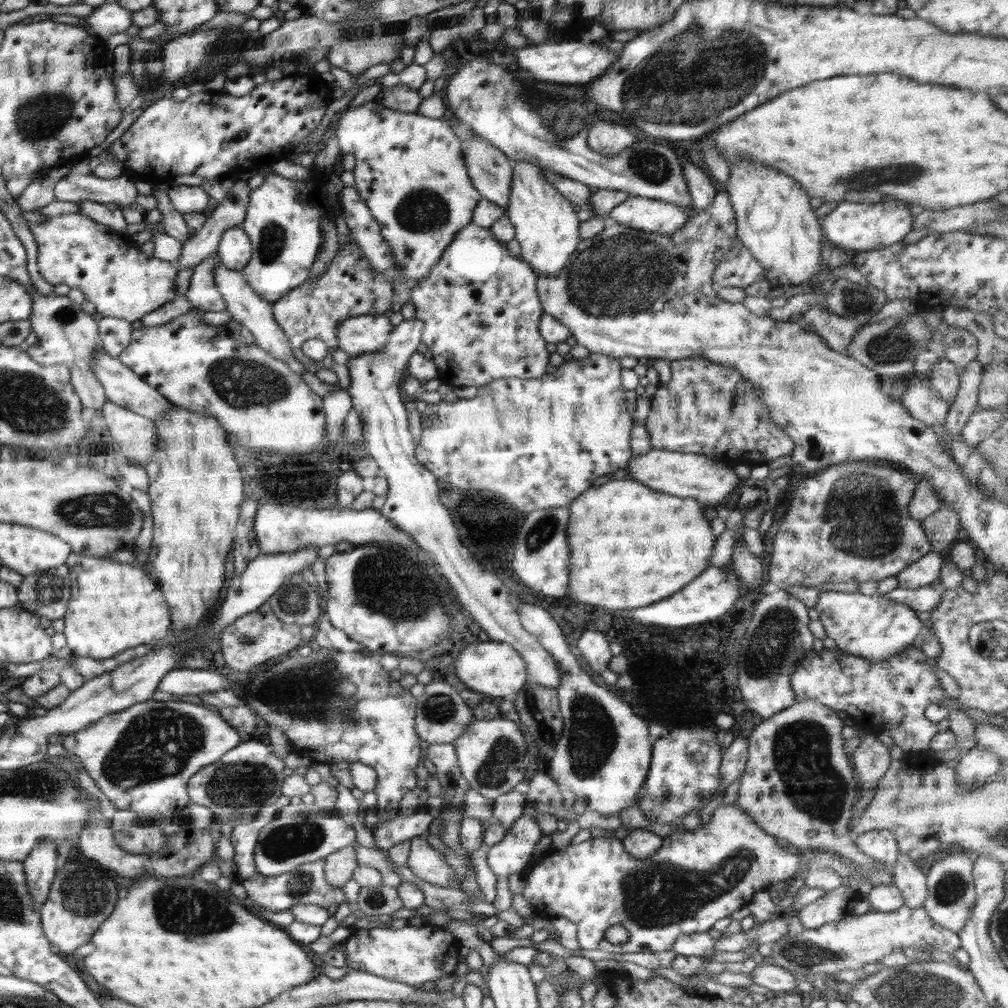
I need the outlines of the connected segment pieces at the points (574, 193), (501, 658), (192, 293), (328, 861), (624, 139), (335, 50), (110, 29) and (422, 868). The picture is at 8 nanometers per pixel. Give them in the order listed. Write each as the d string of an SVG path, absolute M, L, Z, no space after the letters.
M542 167L542 175L544 175L544 179L550 182L550 184L552 184L552 186L556 188L564 198L567 198L571 203L573 203L577 209L582 208L590 210L590 214L592 214L593 217L601 217L606 221L609 220L606 213L598 213L598 211L594 209L594 205L590 203L592 190L590 190L589 186L564 176L559 176L552 172L552 170L548 170L546 167Z
M492 640L466 648L455 662L455 673L466 688L490 696L506 697L516 694L518 690L522 690L526 682L529 682L526 661L522 659L522 655L514 650L510 643Z
M216 250L203 261L200 261L192 272L192 278L190 278L190 284L185 295L188 301L202 312L226 310L226 303L220 290L218 290L216 277L214 277L214 268L218 264L221 264L221 260Z
M352 845L330 854L323 862L326 881L333 888L343 888L359 866Z
M608 120L596 122L587 136L590 149L604 155L621 153L638 140L638 130L632 130L626 124L612 124Z
M388 33L380 37L368 37L366 41L343 40L332 44L325 58L330 66L342 68L356 77L370 66L392 64L400 60L400 52L406 45L403 37L400 33Z
M112 2L110 4L97 7L92 14L82 18L85 22L85 26L82 28L90 29L90 33L98 34L98 37L106 37L112 33L125 31L127 28L133 25L133 12L126 7L118 5L118 2Z
M416 836L410 839L410 843L407 868L422 881L440 887L455 888L455 873L445 864L442 854L429 845L425 836Z

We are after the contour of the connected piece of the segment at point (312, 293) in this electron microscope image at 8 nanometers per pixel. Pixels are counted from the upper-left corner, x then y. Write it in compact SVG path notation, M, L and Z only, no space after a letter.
M350 232L344 240L344 247L338 247L330 266L317 280L304 281L272 305L274 319L288 338L294 357L303 365L315 364L314 360L303 354L304 342L320 339L328 345L328 352L332 353L339 349L337 331L346 318L360 314L384 315L397 301L392 283L370 265L370 261L362 255L362 249L356 247Z

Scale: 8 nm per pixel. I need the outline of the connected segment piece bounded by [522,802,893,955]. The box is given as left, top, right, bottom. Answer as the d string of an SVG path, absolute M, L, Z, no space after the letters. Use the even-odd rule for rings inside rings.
M734 802L716 808L712 818L696 830L686 830L681 834L674 832L664 837L663 844L649 857L634 858L624 851L616 837L592 837L581 844L570 843L564 850L555 850L540 857L539 861L531 861L523 873L526 886L522 893L534 906L537 915L550 919L564 916L576 923L580 949L600 950L608 955L662 952L671 950L678 936L706 932L718 919L729 916L740 906L746 907L754 894L769 889L771 883L793 880L810 863L816 869L829 868L844 880L844 884L848 884L850 876L856 872L872 887L893 885L892 870L865 870L828 849L799 852L782 848L775 837L765 834ZM616 925L622 925L630 932L630 940L626 944L612 945L606 940L606 930Z

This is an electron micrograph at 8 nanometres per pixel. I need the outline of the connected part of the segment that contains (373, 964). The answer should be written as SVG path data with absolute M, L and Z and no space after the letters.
M406 922L387 925L383 928L374 927L371 929L353 930L353 933L346 941L343 942L344 951L350 968L354 971L364 971L367 973L382 976L382 978L402 982L408 986L421 987L426 982L434 982L452 975L458 964L460 964L458 940L452 933L448 933L439 926L423 924L421 927L411 926Z

